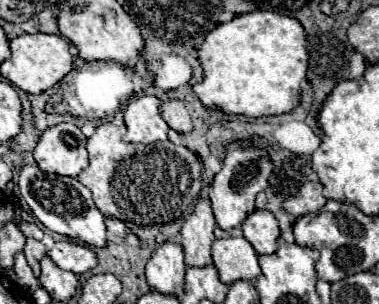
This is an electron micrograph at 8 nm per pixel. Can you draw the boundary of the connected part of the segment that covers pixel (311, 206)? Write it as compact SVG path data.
M318 181L304 183L300 191L288 199L282 201L282 209L294 217L318 213L326 205L326 197L322 195L322 185Z

